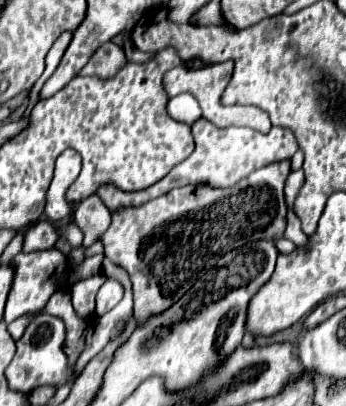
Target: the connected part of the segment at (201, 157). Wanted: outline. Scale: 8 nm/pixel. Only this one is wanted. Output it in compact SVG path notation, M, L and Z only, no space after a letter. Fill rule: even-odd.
M200 117L198 121L192 123L192 135L196 141L194 153L188 159L184 159L182 163L178 163L176 167L172 167L172 171L164 179L154 183L152 187L142 189L142 191L124 193L116 185L104 183L98 187L96 195L104 201L104 205L108 209L116 209L116 207L126 207L126 205L140 205L140 203L146 203L148 199L156 199L156 197L176 189L176 187L194 185L194 183L204 183L204 185L210 185L216 189L226 189L226 187L234 187L240 179L248 177L252 171L262 169L268 163L292 157L298 151L296 137L292 135L292 131L288 131L284 127L272 127L270 133L260 133L260 131L254 131L248 127L220 129L220 127L212 125L208 119Z

